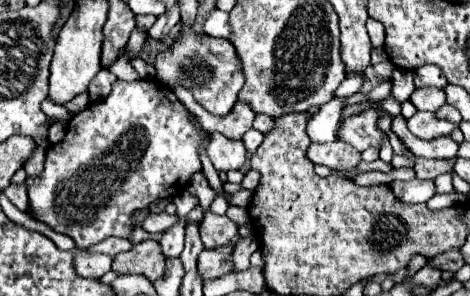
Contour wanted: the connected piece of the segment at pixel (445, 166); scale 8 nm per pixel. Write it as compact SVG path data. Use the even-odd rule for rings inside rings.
M404 146L404 158L414 160L416 176L422 178L422 180L434 180L438 174L442 174L442 172L450 172L450 170L454 168L454 160L428 160L428 158L412 156L408 146Z

